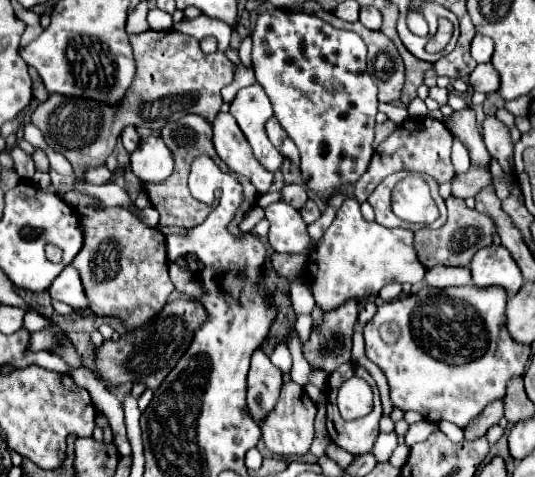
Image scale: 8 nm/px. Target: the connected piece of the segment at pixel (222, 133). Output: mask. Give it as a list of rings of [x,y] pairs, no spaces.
[[[219,113],[211,125],[213,125],[213,143],[217,155],[227,163],[227,167],[233,173],[247,177],[257,187],[259,193],[267,193],[267,189],[273,183],[273,173],[269,173],[257,163],[233,115]]]

